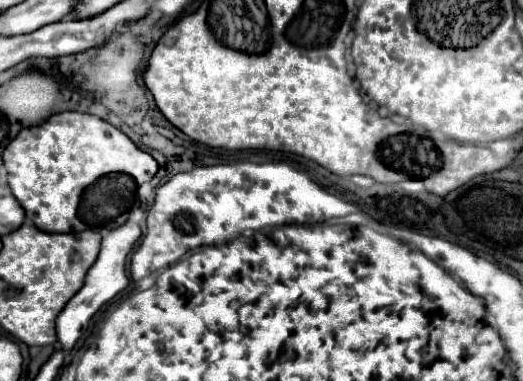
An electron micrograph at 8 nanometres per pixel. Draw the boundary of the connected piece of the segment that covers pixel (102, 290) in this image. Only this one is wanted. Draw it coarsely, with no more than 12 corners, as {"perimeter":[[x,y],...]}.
{"perimeter":[[126,222],[102,238],[82,290],[56,318],[72,350],[82,328],[128,286],[126,256],[140,228]]}

